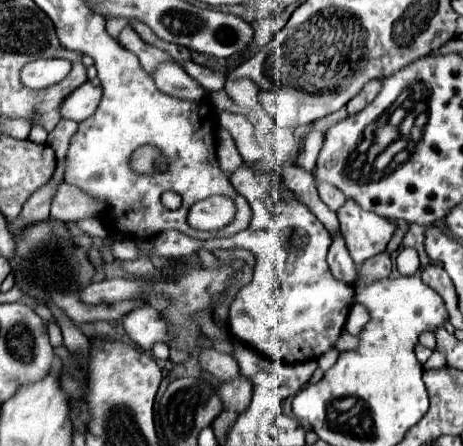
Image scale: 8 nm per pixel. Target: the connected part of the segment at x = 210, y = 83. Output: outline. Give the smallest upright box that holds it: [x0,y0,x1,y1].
[183,61,225,92]

